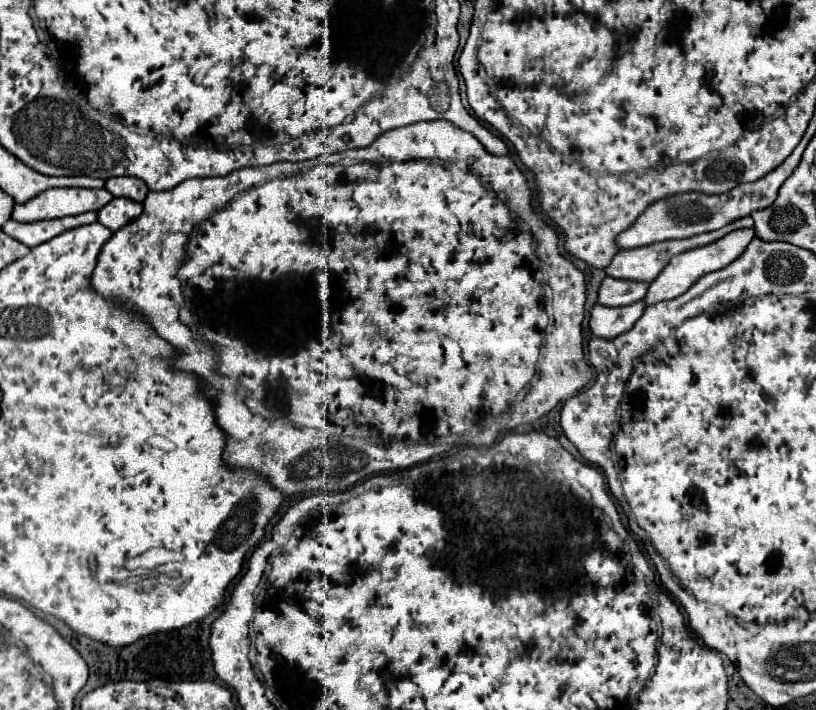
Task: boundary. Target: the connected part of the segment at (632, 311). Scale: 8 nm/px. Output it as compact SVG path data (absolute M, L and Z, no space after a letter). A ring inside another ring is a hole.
M634 302L630 306L620 306L620 308L608 308L602 304L596 304L590 312L590 330L598 338L616 338L624 332L628 332L638 318L644 314L646 302Z

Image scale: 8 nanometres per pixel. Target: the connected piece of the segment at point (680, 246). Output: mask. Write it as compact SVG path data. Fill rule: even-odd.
M746 216L746 218L740 218L740 220L736 220L736 222L730 222L728 226L720 228L720 230L706 232L706 234L698 234L698 236L692 236L692 238L684 238L684 240L664 240L664 242L656 242L656 244L648 244L648 246L632 248L632 250L620 250L620 254L616 254L614 260L610 262L610 266L606 268L606 274L612 276L612 278L622 278L622 280L642 280L642 282L652 282L652 280L664 270L664 266L670 262L672 256L682 254L682 252L692 250L692 248L700 248L700 246L712 244L712 242L724 238L726 234L734 232L734 230L740 230L740 228L752 228L752 226L754 226L752 218Z

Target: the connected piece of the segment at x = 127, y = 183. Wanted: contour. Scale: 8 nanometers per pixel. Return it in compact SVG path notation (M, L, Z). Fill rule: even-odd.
M108 178L106 190L118 198L130 198L134 202L144 202L148 186L140 178Z

